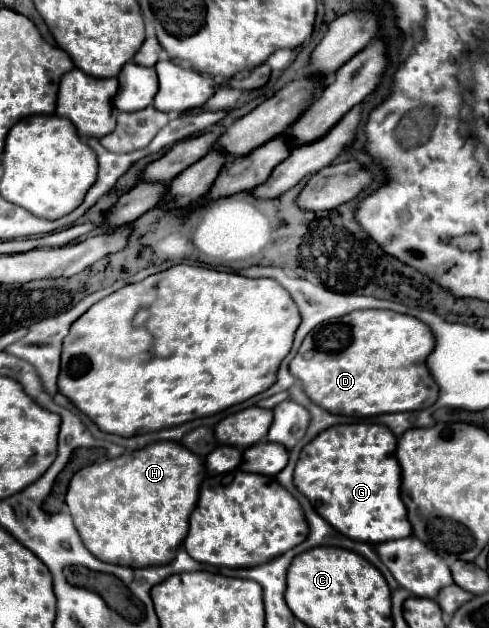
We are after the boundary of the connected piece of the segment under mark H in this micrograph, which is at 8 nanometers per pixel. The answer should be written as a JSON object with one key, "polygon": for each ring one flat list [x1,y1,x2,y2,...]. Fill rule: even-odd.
{"polygon":[[155,442,141,450,125,452,119,458,81,468,69,482,69,512,83,544,99,560,129,568,165,564,175,558,177,548,187,536,189,516,195,508,203,478,205,464,201,458,197,458,197,454,185,450,181,442]]}

